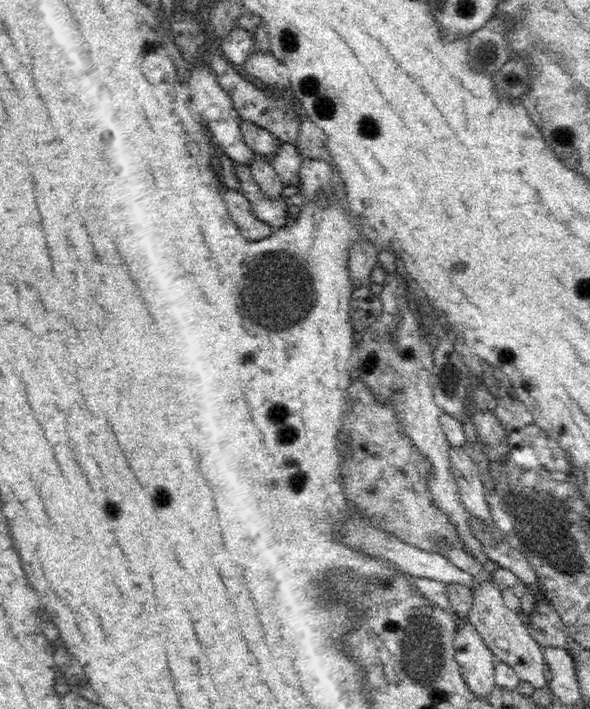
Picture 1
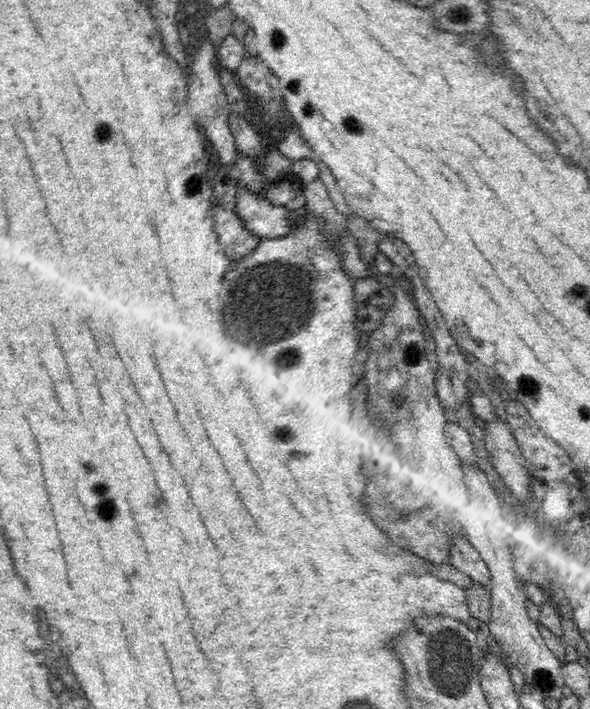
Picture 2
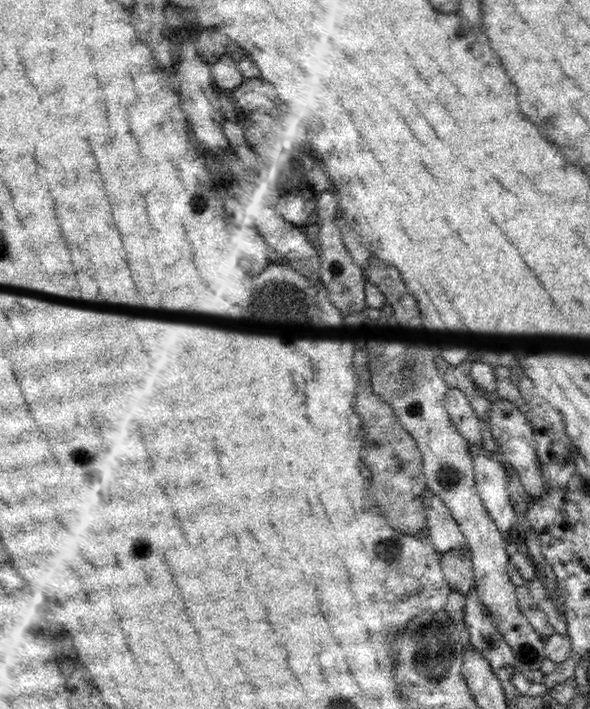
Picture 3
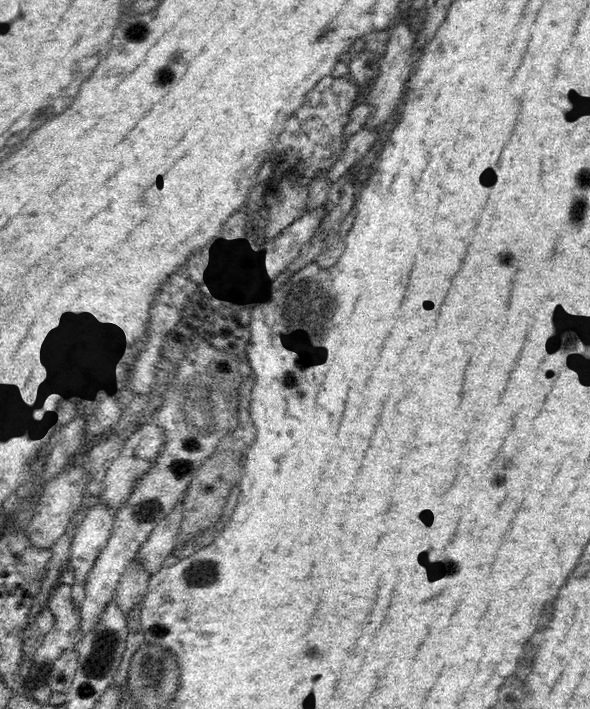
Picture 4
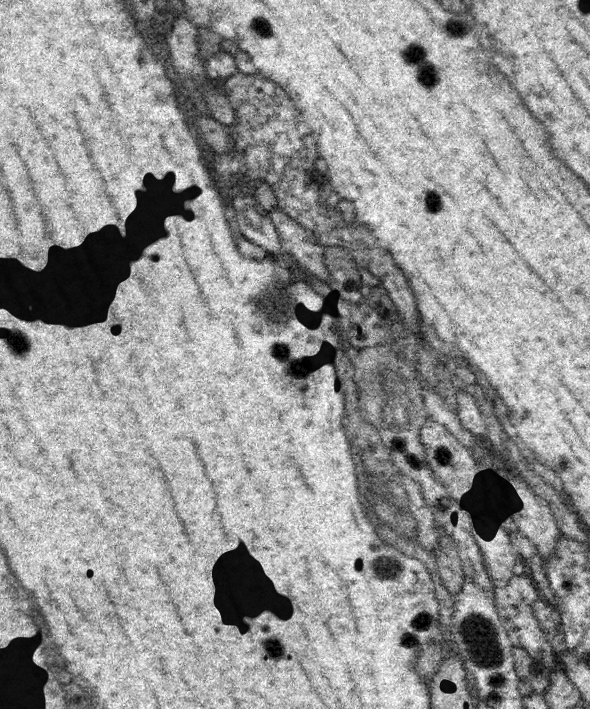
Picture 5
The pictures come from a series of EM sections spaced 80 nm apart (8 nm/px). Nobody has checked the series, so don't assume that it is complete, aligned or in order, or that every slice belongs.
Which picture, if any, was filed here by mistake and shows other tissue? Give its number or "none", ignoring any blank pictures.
none

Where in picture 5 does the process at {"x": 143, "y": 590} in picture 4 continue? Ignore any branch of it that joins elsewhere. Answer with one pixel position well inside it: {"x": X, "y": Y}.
{"x": 451, "y": 569}

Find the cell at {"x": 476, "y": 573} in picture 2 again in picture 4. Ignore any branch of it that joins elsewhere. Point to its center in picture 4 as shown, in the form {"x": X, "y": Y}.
{"x": 154, "y": 553}

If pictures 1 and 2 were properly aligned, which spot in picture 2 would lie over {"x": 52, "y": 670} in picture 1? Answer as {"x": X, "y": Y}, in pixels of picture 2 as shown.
{"x": 44, "y": 669}

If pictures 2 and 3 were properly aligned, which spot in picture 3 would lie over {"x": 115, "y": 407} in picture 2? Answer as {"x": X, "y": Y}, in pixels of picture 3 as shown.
{"x": 111, "y": 393}

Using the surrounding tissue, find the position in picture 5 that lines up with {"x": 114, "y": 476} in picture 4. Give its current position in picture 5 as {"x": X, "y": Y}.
{"x": 470, "y": 471}

